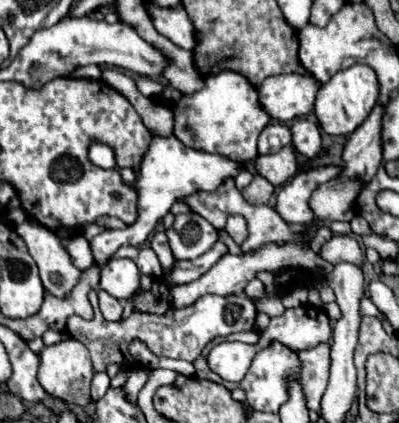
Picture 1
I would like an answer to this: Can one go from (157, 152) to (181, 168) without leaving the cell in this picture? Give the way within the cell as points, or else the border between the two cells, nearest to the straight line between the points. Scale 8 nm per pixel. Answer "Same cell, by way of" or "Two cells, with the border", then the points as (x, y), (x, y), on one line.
Same cell, by way of (169, 158)

